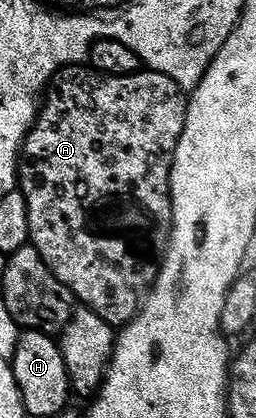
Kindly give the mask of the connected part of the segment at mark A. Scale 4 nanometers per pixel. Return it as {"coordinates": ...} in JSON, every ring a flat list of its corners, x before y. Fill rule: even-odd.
{"coordinates":[[69,65,61,67,51,76,42,95,42,106,37,110,32,126,24,135,20,158,16,164,16,181,22,197,26,197,26,213,30,217,31,246,42,253,42,261,70,289,73,300,83,306,94,309,102,321,113,325,130,322,140,310,140,304,148,288,156,280,164,250,168,247,168,237,172,230,172,202,168,192,168,178,172,168,172,154,178,145,178,137,184,128,184,118,188,112,185,92,170,77,160,71,141,69,129,75,111,75,102,73,87,65]]}

